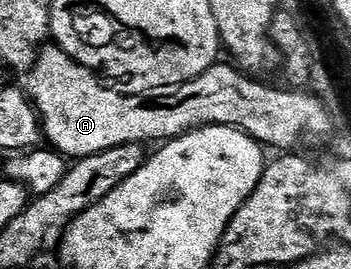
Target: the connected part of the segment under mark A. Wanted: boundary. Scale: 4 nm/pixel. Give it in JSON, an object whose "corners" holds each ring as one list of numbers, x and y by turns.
{"corners":[[50,42,38,53,25,77,24,91,38,111,45,143,66,158,100,154,125,144,146,146,149,140,174,140,185,132,211,124,239,128,267,149,282,148,278,150,301,149,298,148,301,144,322,140,333,130,331,109,309,90,285,92,282,88,269,88,233,63,222,63,214,63,195,80,175,88,157,94,127,96,107,86,89,68,77,64,67,52]]}

